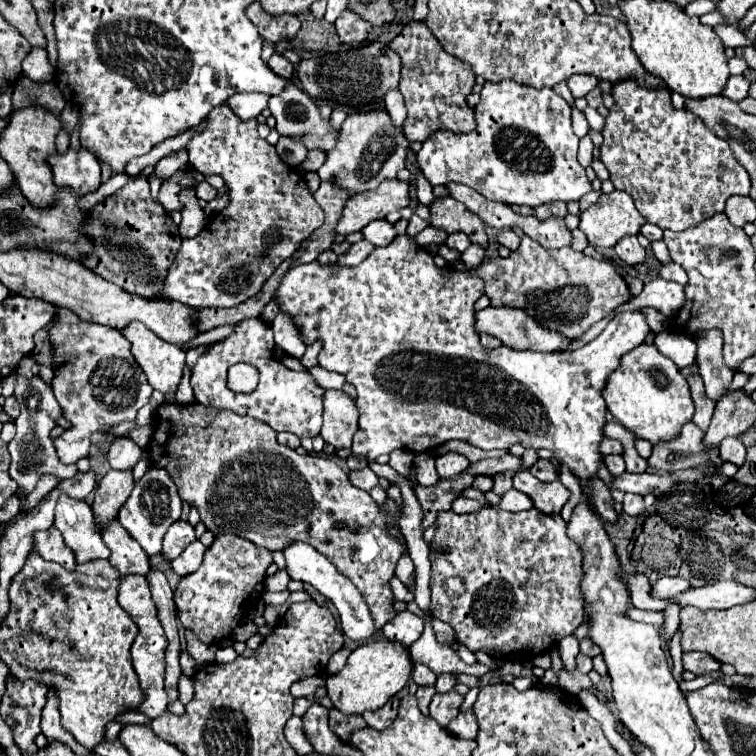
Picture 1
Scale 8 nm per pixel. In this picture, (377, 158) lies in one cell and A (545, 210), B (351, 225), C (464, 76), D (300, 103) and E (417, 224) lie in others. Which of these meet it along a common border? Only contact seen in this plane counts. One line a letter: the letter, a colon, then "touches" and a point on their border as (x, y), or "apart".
A: apart
B: touches (376, 187)
C: touches (405, 136)
D: touches (336, 143)
E: apart

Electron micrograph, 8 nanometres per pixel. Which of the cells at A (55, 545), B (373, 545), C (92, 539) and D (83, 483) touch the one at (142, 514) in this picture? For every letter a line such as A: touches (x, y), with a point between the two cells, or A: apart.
A: apart
B: touches (171, 481)
C: apart
D: apart

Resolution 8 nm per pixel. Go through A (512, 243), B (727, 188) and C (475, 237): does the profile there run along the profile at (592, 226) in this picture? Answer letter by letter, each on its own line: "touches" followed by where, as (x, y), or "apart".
A: apart
B: touches (634, 203)
C: apart

